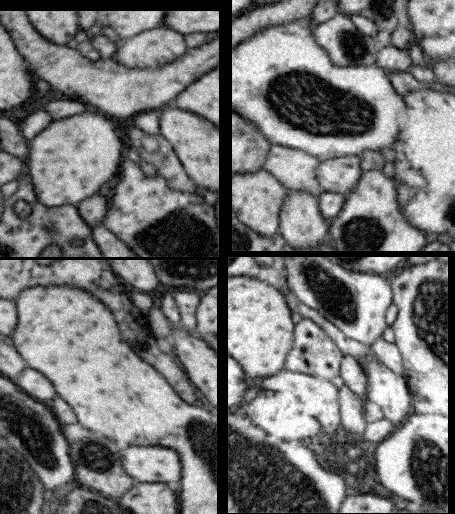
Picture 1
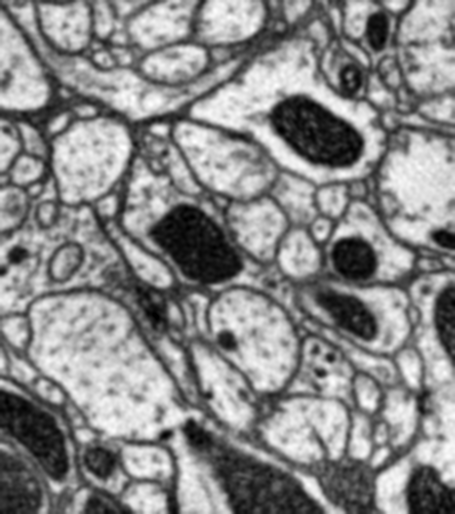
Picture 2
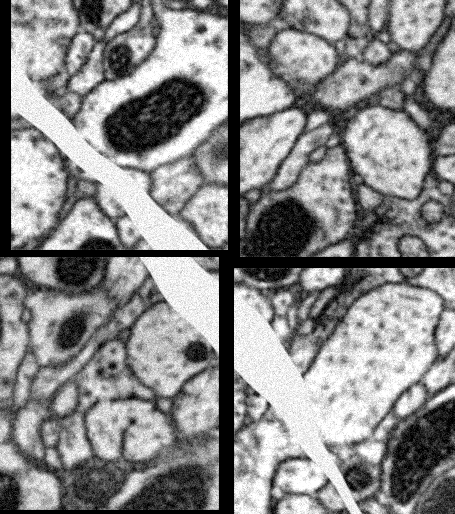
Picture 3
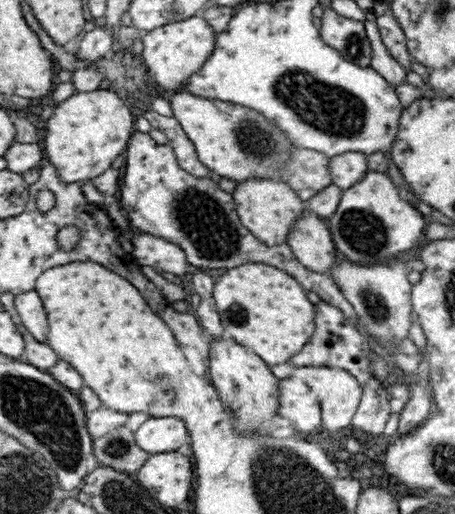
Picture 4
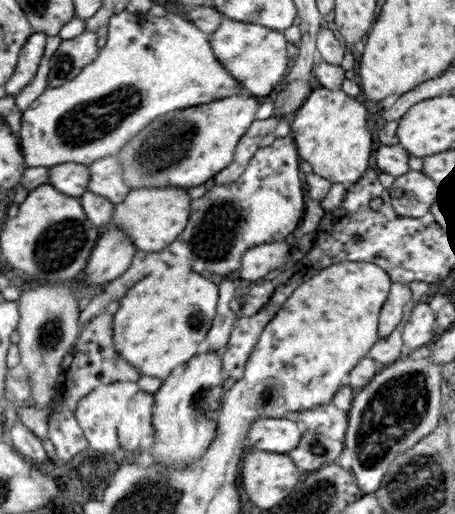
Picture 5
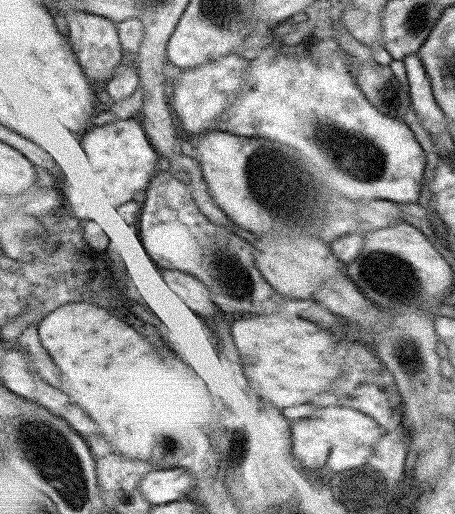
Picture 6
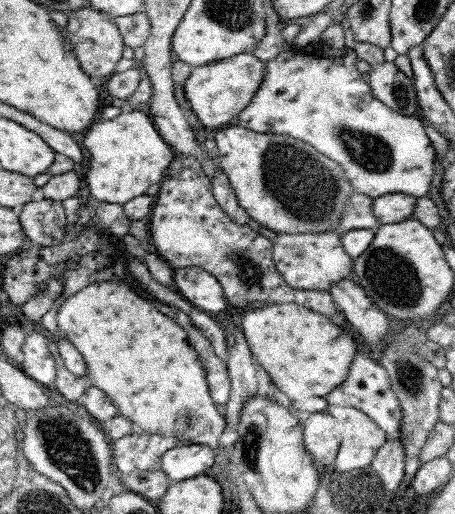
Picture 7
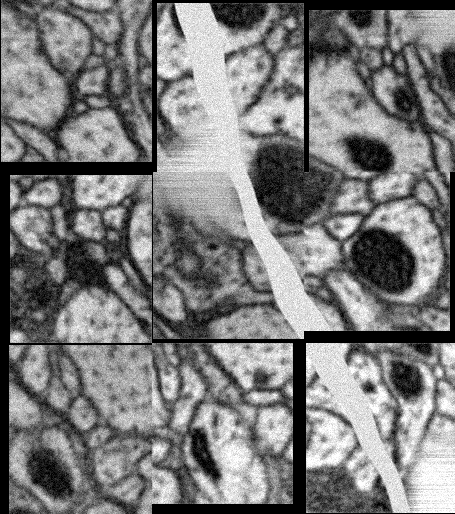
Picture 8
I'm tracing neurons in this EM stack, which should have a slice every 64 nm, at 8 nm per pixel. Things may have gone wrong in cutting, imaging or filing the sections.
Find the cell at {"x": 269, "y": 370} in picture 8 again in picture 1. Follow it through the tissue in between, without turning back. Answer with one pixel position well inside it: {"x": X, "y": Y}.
{"x": 254, "y": 322}

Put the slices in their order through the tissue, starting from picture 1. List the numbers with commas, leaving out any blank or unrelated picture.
1, 2, 3, 4, 5, 6, 7, 8

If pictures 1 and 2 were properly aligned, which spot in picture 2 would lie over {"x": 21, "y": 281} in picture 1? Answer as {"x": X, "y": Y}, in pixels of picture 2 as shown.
{"x": 33, "y": 294}

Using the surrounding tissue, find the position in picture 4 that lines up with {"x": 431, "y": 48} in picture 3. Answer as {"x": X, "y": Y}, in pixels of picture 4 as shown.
{"x": 38, "y": 36}

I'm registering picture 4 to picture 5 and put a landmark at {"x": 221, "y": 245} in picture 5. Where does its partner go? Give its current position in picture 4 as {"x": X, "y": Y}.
{"x": 209, "y": 243}

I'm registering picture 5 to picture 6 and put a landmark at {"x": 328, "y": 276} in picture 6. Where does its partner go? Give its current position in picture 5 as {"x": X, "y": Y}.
{"x": 116, "y": 238}

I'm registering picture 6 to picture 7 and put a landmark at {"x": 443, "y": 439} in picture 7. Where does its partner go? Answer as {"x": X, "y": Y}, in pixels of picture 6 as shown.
{"x": 446, "y": 436}

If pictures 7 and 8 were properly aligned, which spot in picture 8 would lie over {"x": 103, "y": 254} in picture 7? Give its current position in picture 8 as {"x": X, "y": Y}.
{"x": 88, "y": 262}

